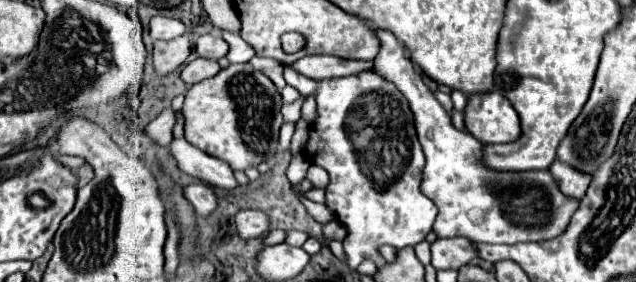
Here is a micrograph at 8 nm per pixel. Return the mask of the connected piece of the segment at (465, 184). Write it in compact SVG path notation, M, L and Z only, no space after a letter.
M386 30L374 32L380 40L380 52L374 58L374 72L392 82L406 96L410 110L414 112L418 140L426 156L422 192L438 208L434 222L434 232L438 238L462 236L472 238L472 242L486 244L520 244L560 236L562 230L566 230L570 216L578 208L578 202L566 198L558 190L548 170L502 174L482 166L482 162L478 162L482 144L472 134L460 132L452 126L450 116L434 98L432 90L428 90L396 36Z

